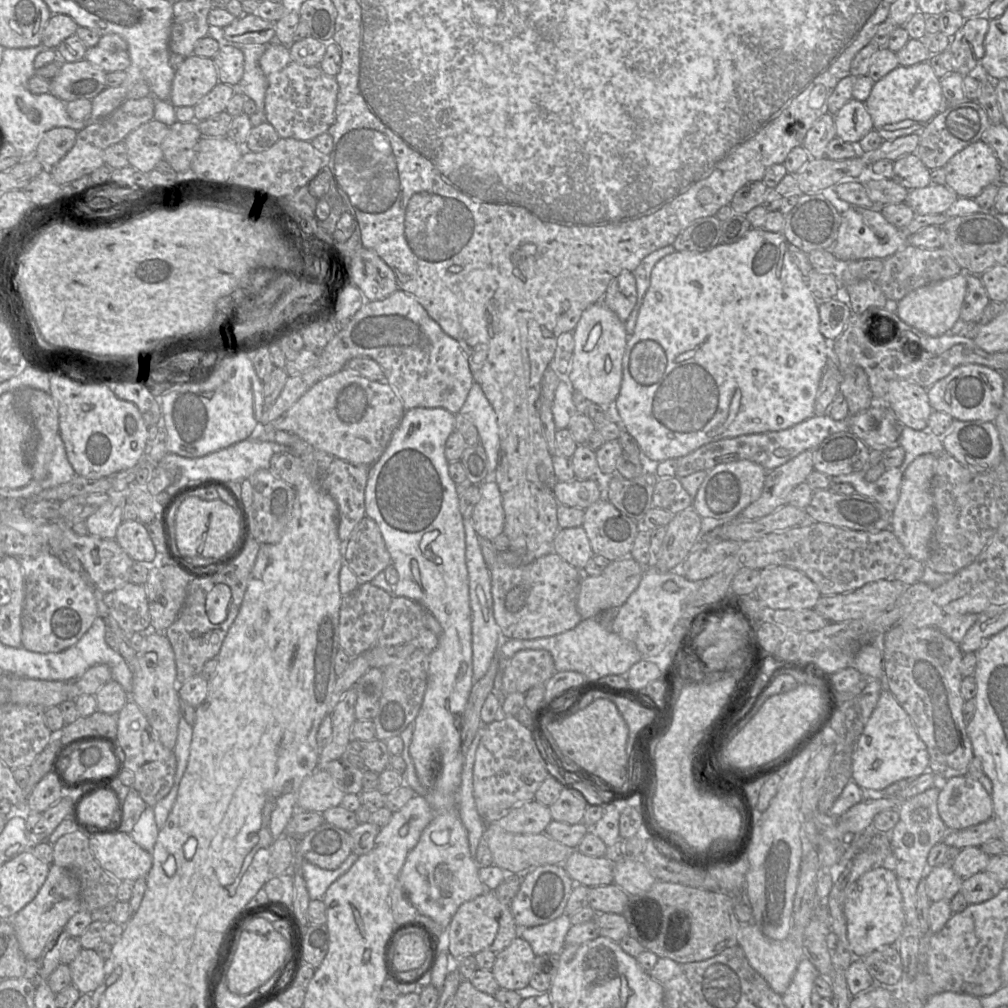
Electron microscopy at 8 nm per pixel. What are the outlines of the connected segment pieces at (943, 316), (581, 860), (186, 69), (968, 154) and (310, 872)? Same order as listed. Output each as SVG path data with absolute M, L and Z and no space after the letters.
M960 274L918 288L897 302L896 314L908 325L921 332L937 337L949 333L960 319L960 311L967 289L967 274Z
M576 849L562 864L575 884L598 887L613 883L615 863L606 857L589 857Z
M188 56L175 71L169 102L175 108L194 107L218 83L218 71L213 59Z
M979 140L957 154L944 166L945 184L960 198L975 198L986 186L998 184L1000 161L993 149Z
M352 853L337 869L334 870L325 870L308 861L303 861L301 873L305 879L310 899L322 899L329 886L345 874L358 858L359 856Z

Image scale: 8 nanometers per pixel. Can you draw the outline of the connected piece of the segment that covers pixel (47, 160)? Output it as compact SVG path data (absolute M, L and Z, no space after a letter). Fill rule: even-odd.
M53 128L43 135L35 156L46 168L51 168L72 149L76 137L77 131L71 128Z

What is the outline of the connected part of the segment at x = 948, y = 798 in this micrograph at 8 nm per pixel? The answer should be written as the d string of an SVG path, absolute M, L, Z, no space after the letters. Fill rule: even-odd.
M965 774L941 782L938 812L949 830L963 830L991 818L994 804L983 785Z

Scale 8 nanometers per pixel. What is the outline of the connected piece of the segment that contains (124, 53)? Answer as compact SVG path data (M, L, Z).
M118 34L101 36L97 45L87 49L84 59L107 73L125 71L131 63L128 44Z

